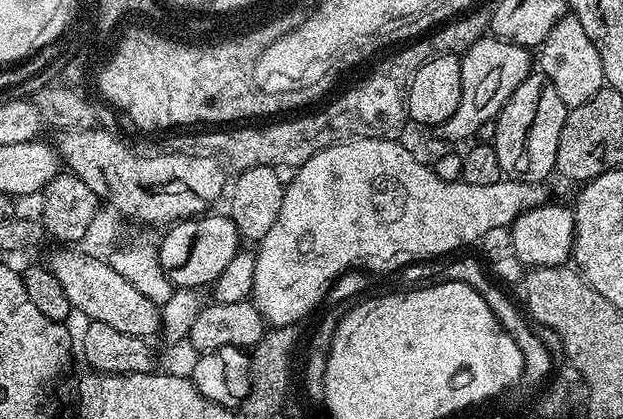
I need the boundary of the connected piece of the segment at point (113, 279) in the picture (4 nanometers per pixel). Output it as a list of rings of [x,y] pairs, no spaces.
[[[59,247],[53,258],[47,261],[48,269],[53,272],[55,279],[63,283],[63,291],[67,291],[67,299],[74,310],[77,309],[89,321],[98,321],[99,323],[108,323],[110,327],[116,327],[118,331],[127,331],[127,335],[135,335],[146,339],[153,339],[153,336],[162,332],[161,328],[161,310],[158,305],[151,303],[147,295],[141,294],[136,287],[131,287],[115,267],[109,265],[108,260],[93,257],[87,253],[77,251],[75,247]]]

